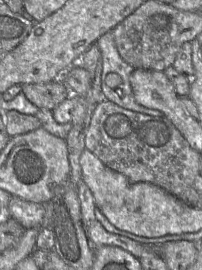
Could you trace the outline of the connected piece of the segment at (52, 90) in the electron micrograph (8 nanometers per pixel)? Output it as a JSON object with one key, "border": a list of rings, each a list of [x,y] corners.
{"border":[[[62,81],[45,84],[22,84],[21,93],[39,109],[51,111],[72,95],[67,85]]]}

